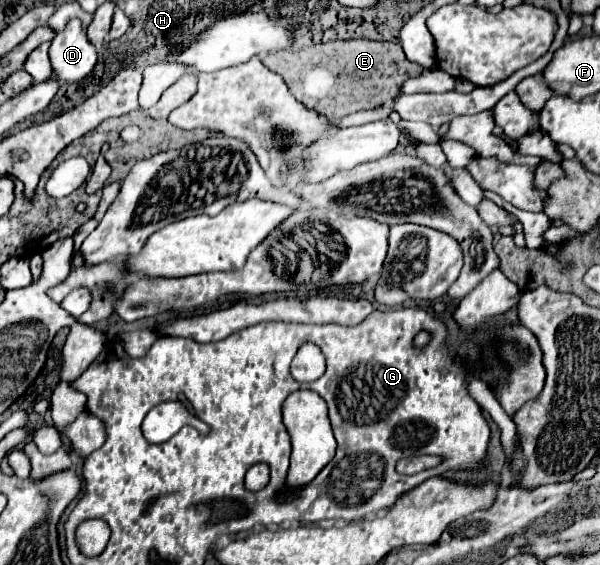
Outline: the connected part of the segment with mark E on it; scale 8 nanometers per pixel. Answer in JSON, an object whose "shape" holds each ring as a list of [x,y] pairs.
{"shape":[[[368,39],[320,43],[320,45],[306,47],[302,51],[280,51],[280,53],[262,57],[262,61],[268,69],[282,75],[288,89],[292,89],[292,95],[300,103],[304,103],[308,109],[314,109],[316,113],[320,113],[328,119],[340,119],[346,113],[354,113],[360,109],[376,109],[376,107],[384,105],[386,101],[394,101],[398,95],[402,95],[400,83],[404,83],[408,77],[418,77],[418,73],[424,71],[424,69],[420,69],[420,65],[406,59],[406,55],[398,43],[368,41]]]}

